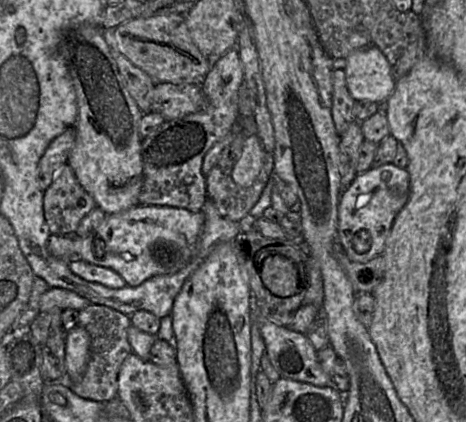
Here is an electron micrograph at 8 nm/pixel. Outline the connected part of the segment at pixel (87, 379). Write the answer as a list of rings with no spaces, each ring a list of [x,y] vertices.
[[[89,304],[79,311],[78,324],[90,336],[90,354],[85,372],[78,380],[68,380],[70,389],[79,397],[101,403],[117,397],[118,373],[125,358],[132,352],[128,341],[128,328],[131,325],[130,317],[105,305]]]

